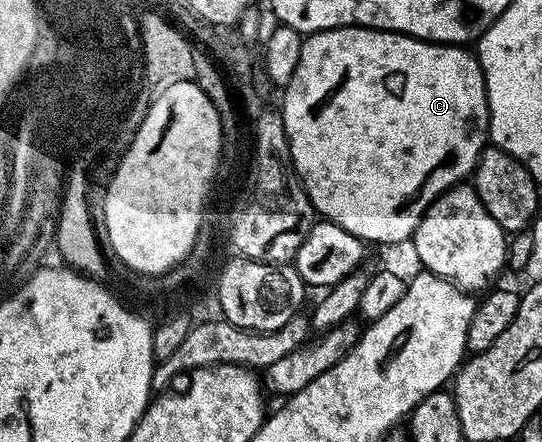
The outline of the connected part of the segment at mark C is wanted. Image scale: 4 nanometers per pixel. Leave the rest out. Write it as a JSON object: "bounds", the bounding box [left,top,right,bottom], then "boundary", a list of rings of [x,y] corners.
{"bounds":[281,26,489,243],"boundary":[[[338,26],[332,30],[319,30],[304,37],[301,44],[301,57],[297,60],[297,69],[293,71],[293,80],[282,87],[283,106],[281,113],[285,132],[291,149],[291,159],[295,173],[307,191],[311,205],[326,221],[336,222],[345,232],[362,238],[364,243],[403,242],[412,237],[425,212],[440,194],[452,186],[458,186],[472,177],[479,155],[485,149],[489,138],[487,129],[487,89],[483,79],[483,69],[478,57],[459,44],[440,44],[425,42],[422,38],[410,38],[407,34],[394,34],[392,30],[372,30],[369,26]]]}

